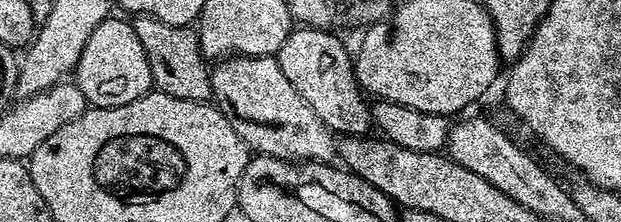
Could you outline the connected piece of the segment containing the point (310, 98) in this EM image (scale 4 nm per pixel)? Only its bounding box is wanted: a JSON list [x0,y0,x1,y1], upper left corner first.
[275,28,373,136]

